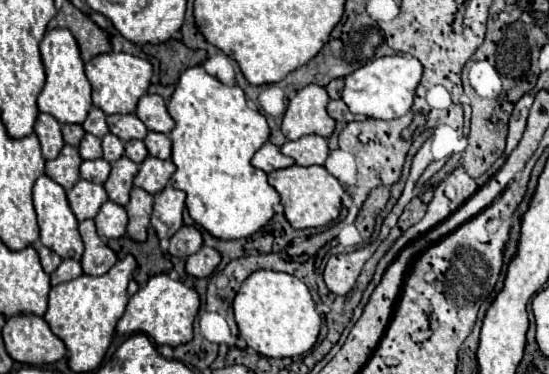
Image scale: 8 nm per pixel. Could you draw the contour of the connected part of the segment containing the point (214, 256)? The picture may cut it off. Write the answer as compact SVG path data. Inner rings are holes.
M201 246L201 250L197 254L191 254L185 260L185 270L189 276L207 278L213 274L213 270L217 268L219 262L221 262L221 256L217 250L209 248L209 246Z

